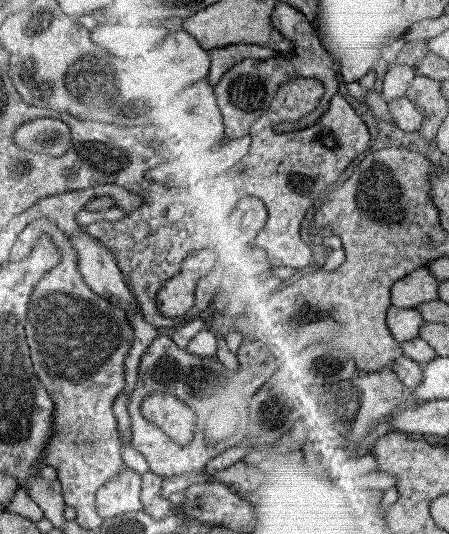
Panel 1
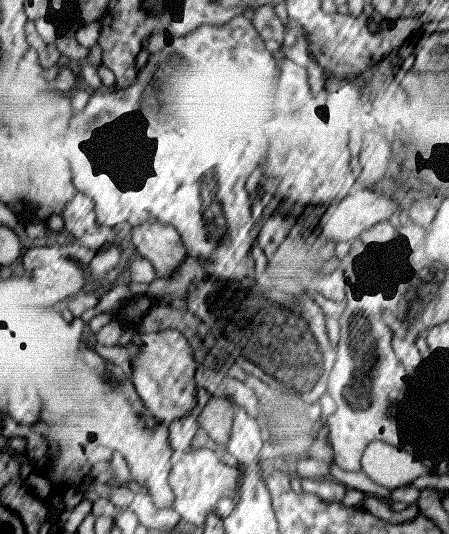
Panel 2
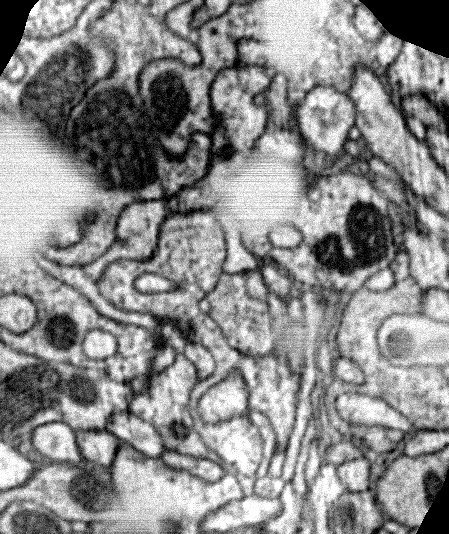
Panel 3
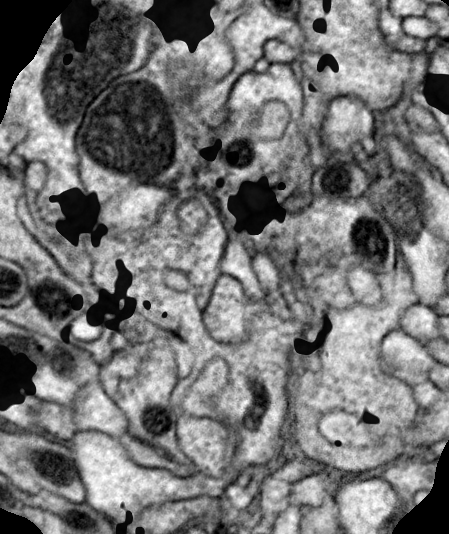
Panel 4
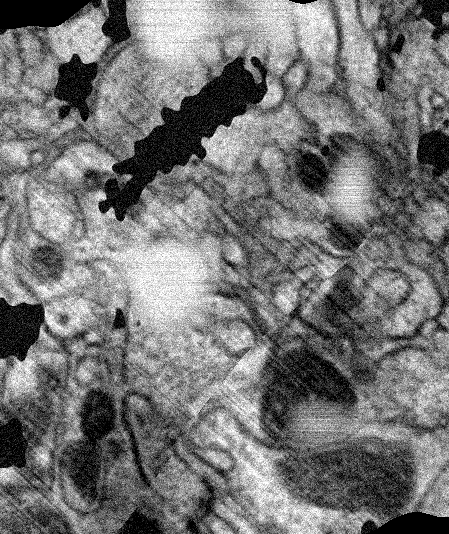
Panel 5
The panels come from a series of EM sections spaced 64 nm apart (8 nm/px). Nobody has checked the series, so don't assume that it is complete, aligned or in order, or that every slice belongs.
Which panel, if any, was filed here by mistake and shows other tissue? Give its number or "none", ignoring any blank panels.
2

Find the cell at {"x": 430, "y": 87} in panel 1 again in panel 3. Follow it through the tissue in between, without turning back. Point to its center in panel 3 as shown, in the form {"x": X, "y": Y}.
{"x": 361, "y": 519}

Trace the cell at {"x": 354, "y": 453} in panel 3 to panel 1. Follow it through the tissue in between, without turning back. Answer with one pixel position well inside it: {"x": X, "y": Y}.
{"x": 379, "y": 106}

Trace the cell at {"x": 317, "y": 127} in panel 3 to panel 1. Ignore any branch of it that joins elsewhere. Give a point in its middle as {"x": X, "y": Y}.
{"x": 245, "y": 478}

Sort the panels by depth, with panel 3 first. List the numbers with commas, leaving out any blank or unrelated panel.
3, 4, 5, 1

